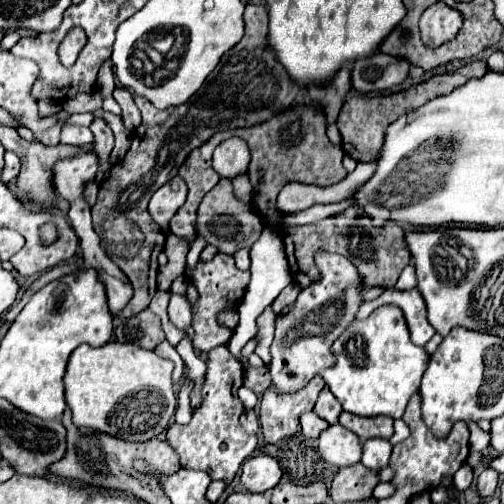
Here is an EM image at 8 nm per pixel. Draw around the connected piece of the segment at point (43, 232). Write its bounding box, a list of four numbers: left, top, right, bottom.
[40,223,57,245]

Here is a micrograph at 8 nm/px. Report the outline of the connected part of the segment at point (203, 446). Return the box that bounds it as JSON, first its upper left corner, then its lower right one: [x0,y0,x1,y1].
[166,345,256,483]

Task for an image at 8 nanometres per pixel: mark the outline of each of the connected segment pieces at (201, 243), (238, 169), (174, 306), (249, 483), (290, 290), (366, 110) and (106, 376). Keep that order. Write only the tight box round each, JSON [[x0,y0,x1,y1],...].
[[186,237,206,269],[214,137,248,179],[168,293,192,329],[242,455,282,493],[271,283,300,314],[338,61,488,161],[64,341,176,441]]

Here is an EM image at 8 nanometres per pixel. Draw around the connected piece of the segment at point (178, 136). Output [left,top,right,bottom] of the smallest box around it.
[92,5,298,319]

